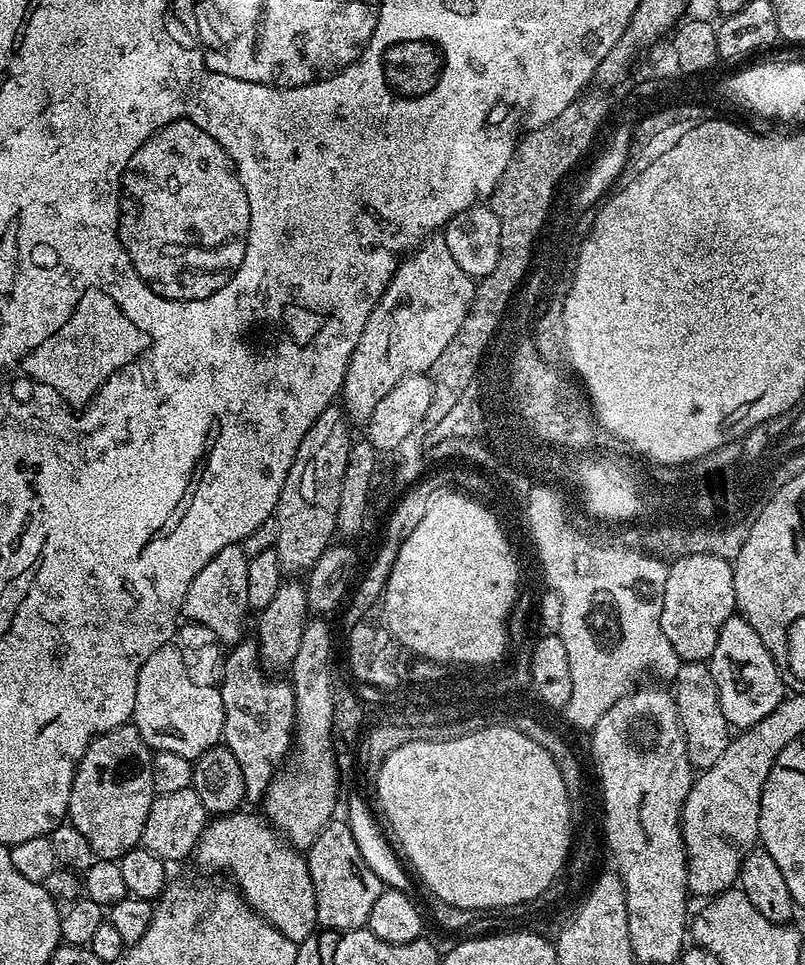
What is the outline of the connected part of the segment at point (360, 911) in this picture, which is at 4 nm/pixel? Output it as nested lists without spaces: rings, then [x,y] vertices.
[[[340,818],[333,819],[318,834],[318,838],[306,850],[310,878],[314,882],[316,899],[316,923],[321,929],[349,932],[351,928],[363,928],[370,918],[370,910],[378,894],[385,889],[367,866],[351,834],[350,826]]]

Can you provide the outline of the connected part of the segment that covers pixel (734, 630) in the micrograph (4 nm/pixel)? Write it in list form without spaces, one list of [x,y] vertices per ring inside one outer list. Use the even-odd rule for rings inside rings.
[[[733,614],[722,626],[718,646],[714,646],[707,666],[712,671],[714,686],[718,686],[722,714],[726,714],[726,722],[733,729],[743,730],[762,722],[762,718],[769,716],[784,701],[786,680],[780,667],[774,662],[770,650],[762,646],[758,630],[739,614]]]

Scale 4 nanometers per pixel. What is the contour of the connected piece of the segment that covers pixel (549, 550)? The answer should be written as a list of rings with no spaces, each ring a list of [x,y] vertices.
[[[548,486],[552,488],[536,488],[529,487],[528,498],[526,501],[526,512],[528,508],[528,524],[532,527],[532,540],[536,543],[536,552],[540,555],[540,564],[544,567],[544,576],[548,579],[547,587],[558,594],[558,598],[562,598],[562,622],[558,629],[558,635],[562,638],[562,642],[566,642],[566,654],[570,658],[570,678],[574,678],[574,690],[570,690],[570,702],[564,709],[563,715],[568,715],[568,720],[576,728],[585,728],[591,730],[595,728],[598,718],[602,718],[602,714],[606,714],[606,710],[610,710],[612,706],[621,698],[631,692],[633,688],[641,683],[640,675],[643,672],[653,672],[656,676],[668,680],[664,682],[675,681],[678,670],[682,663],[678,654],[674,654],[674,646],[670,646],[670,641],[662,632],[662,626],[657,623],[660,613],[660,598],[664,586],[664,569],[660,564],[652,563],[652,560],[645,559],[642,556],[633,555],[632,552],[618,550],[616,542],[610,544],[595,544],[582,529],[576,528],[574,521],[568,517],[568,504],[564,501],[564,496],[559,492],[559,487]]]

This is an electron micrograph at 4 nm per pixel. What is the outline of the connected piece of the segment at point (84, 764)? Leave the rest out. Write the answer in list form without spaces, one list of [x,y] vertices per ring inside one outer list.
[[[129,722],[95,736],[82,754],[70,790],[67,819],[85,836],[86,842],[90,842],[95,859],[119,862],[131,848],[140,844],[142,830],[146,826],[146,814],[150,814],[154,799],[152,753],[142,734],[138,734],[138,730]]]

